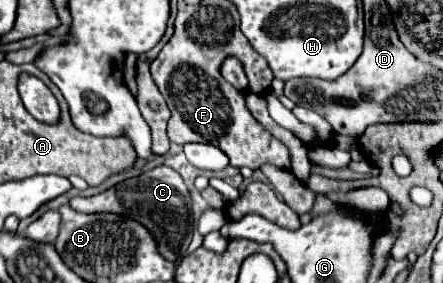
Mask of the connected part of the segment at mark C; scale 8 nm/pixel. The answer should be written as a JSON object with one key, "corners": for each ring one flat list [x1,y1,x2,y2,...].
{"corners":[[157,166,149,172,143,172,137,178,129,178,125,182,119,182,117,186,89,198,71,198,69,206,77,212,115,212,121,216,135,218,145,228,153,232,153,236,159,242,159,252,175,262,181,256,185,256,185,250,191,242,191,236,187,236,193,228,193,214,191,214,191,196,183,182,183,178,169,166]]}

